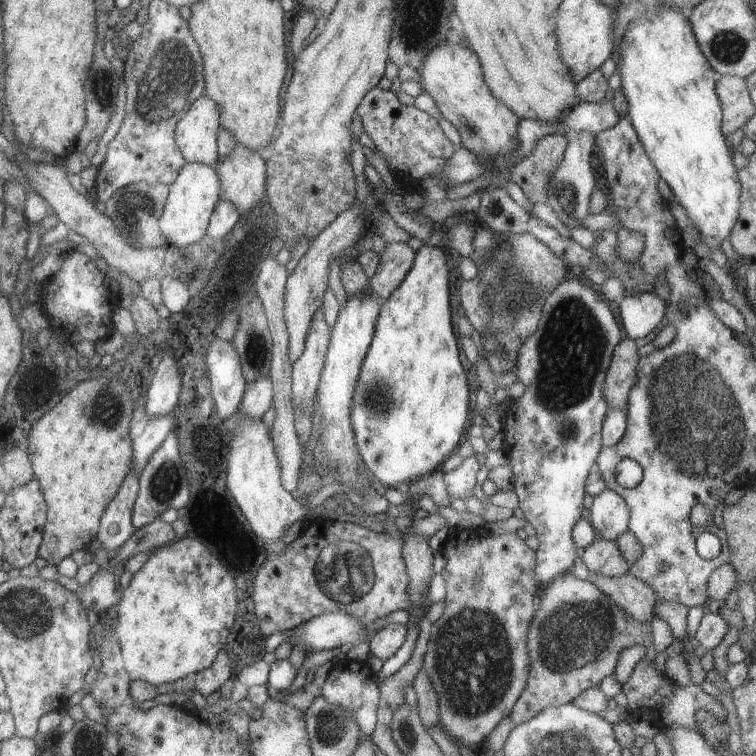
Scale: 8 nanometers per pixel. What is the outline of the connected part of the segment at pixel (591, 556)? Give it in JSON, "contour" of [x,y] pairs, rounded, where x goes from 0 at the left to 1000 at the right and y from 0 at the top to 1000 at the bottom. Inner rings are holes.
{"contour":[[[791,709],[770,730],[770,741],[780,757],[803,763],[819,763],[832,757],[835,746],[823,735],[815,716]]]}

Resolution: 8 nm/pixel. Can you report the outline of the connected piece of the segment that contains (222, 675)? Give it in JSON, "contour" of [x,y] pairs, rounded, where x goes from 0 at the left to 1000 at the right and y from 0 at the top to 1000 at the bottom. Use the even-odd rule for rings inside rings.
{"contour":[[[294,858],[282,878],[272,886],[262,890],[258,899],[259,911],[274,921],[284,913],[291,913],[291,907],[304,897],[310,897],[307,874],[300,860]]]}

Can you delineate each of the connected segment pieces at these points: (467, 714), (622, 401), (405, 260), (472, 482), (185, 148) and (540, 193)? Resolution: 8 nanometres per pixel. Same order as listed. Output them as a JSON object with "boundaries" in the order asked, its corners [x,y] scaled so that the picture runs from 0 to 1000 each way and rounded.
{"boundaries":[[[[646,696],[631,700],[614,698],[611,701],[606,701],[603,697],[595,697],[591,704],[591,713],[585,721],[582,730],[591,739],[590,749],[583,757],[591,780],[587,794],[589,806],[585,815],[571,824],[560,882],[563,885],[570,903],[575,907],[575,914],[581,923],[582,958],[590,963],[591,972],[595,976],[599,979],[606,978],[622,991],[627,992],[627,989],[644,981],[647,971],[663,956],[665,950],[676,947],[684,923],[689,919],[697,903],[701,889],[701,866],[697,858],[697,844],[700,828],[705,820],[705,812],[709,804],[709,795],[712,794],[710,779],[713,778],[708,761],[710,741],[708,729],[701,726],[696,721],[694,714],[688,713],[683,705],[668,705]]],[[[829,446],[811,463],[798,516],[807,541],[829,537],[833,515],[843,504],[841,492],[847,476],[843,458],[839,448]]],[[[517,320],[504,333],[499,356],[488,366],[489,381],[509,398],[532,376],[550,335],[537,321]]],[[[624,602],[615,604],[608,616],[589,627],[595,667],[612,671],[616,657],[626,655],[624,648],[631,640],[631,627],[635,620],[636,615],[628,602]]],[[[272,124],[263,127],[231,169],[231,187],[246,216],[270,216],[287,222],[291,168],[288,139]]],[[[722,179],[709,190],[706,201],[675,225],[675,238],[690,249],[704,269],[724,270],[724,233],[737,221],[750,197],[754,180]]]]}

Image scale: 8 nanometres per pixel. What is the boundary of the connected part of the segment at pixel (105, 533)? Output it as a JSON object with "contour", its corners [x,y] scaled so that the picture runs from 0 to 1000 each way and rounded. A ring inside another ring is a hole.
{"contour":[[[175,604],[171,623],[167,626],[156,651],[134,683],[128,713],[139,725],[124,733],[124,742],[130,745],[132,751],[146,749],[142,737],[144,730],[152,725],[159,725],[179,702],[175,684],[183,652],[184,627],[181,626],[181,611]]]}

